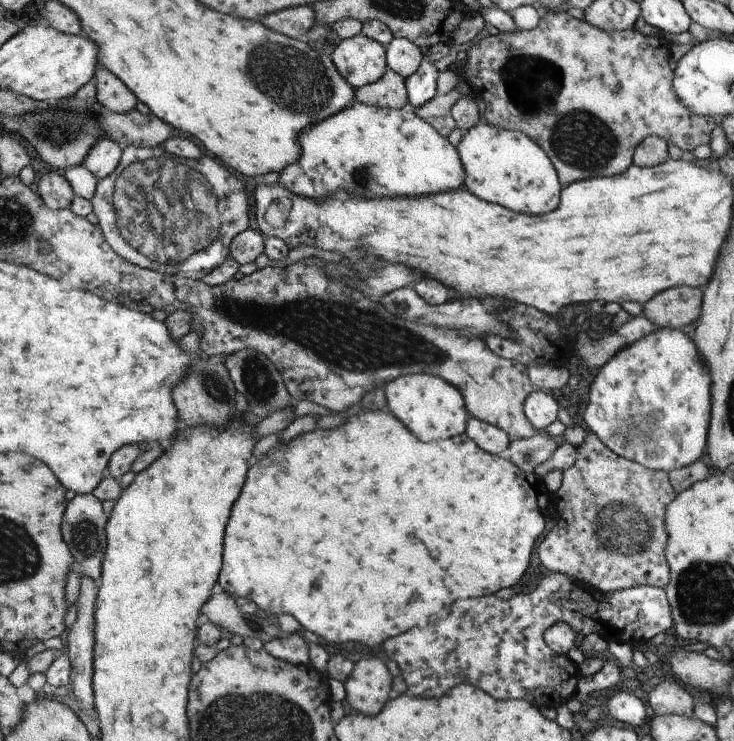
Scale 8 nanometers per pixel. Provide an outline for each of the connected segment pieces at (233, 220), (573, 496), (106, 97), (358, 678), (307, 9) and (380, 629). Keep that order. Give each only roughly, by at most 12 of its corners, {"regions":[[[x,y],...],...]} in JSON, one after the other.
{"regions":[[[124,147],[90,201],[129,263],[202,280],[252,226],[210,153]],[[590,432],[538,546],[550,572],[665,590],[669,473]],[[96,68],[98,104],[115,113],[135,109],[136,96],[104,68]],[[376,656],[355,662],[344,683],[350,706],[378,714],[393,676]],[[311,5],[262,20],[268,28],[300,38],[315,22]],[[362,409],[252,462],[220,587],[368,648],[514,586],[542,477]]]}

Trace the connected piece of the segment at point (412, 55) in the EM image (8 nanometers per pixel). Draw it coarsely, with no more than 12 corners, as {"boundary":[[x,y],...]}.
{"boundary":[[394,37],[387,68],[408,78],[424,56],[411,40]]}

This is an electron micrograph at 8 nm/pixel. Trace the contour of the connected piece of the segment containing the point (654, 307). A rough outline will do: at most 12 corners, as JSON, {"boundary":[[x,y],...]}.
{"boundary":[[676,286],[655,294],[641,315],[682,329],[701,315],[703,293]]}

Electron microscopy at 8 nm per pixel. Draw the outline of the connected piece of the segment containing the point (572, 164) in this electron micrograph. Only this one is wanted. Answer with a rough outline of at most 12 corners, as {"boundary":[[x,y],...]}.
{"boundary":[[568,12],[484,33],[462,78],[563,187],[622,174],[717,119],[670,42]]}

